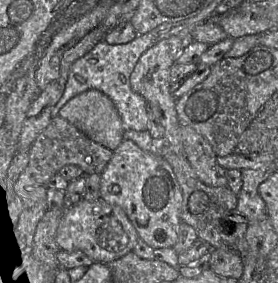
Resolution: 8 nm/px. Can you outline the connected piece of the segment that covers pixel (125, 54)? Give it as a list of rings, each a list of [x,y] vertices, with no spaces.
[[[194,16],[179,22],[162,23],[146,34],[138,34],[132,41],[126,44],[110,45],[105,40],[99,41],[88,53],[71,65],[64,93],[53,107],[53,117],[59,115],[60,109],[73,97],[85,91],[95,89],[101,91],[113,101],[125,130],[148,130],[155,141],[164,141],[164,131],[161,124],[156,122],[152,128],[150,127],[149,106],[146,100],[132,89],[130,76],[139,58],[145,51],[171,35],[189,32],[197,24],[198,22],[195,22]]]

